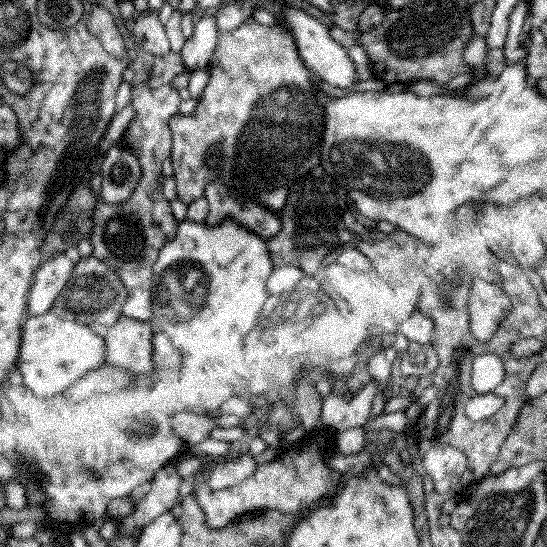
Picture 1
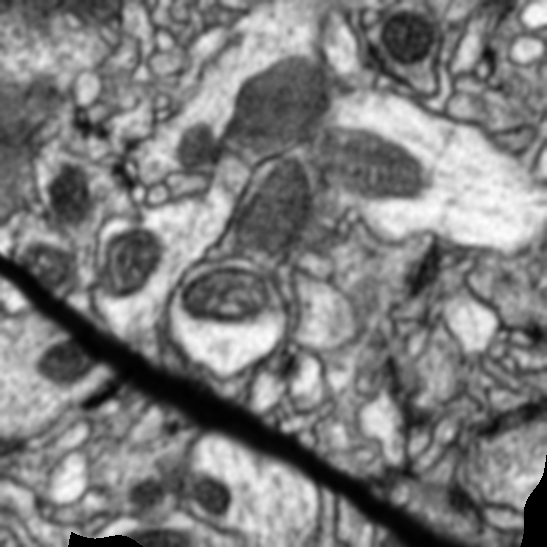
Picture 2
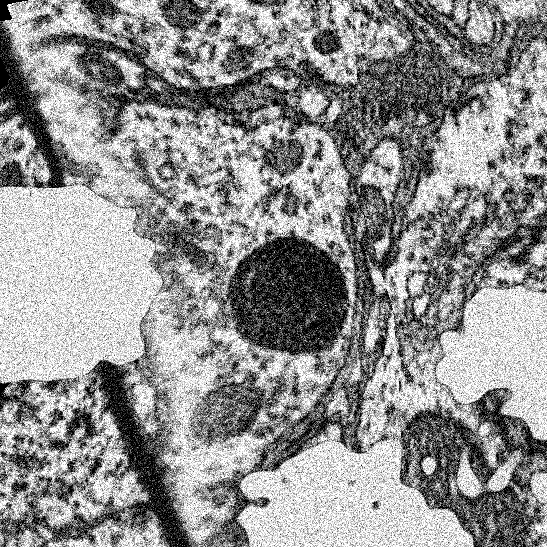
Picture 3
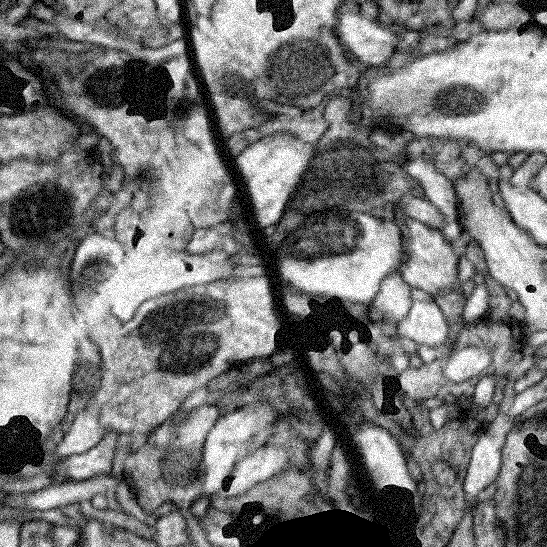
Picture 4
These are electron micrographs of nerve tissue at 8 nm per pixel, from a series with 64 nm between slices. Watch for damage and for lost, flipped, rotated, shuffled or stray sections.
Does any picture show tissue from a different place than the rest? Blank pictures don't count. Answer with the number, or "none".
3

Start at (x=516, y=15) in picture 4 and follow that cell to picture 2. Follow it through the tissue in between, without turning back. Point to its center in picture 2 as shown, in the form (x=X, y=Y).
(x=461, y=107)

